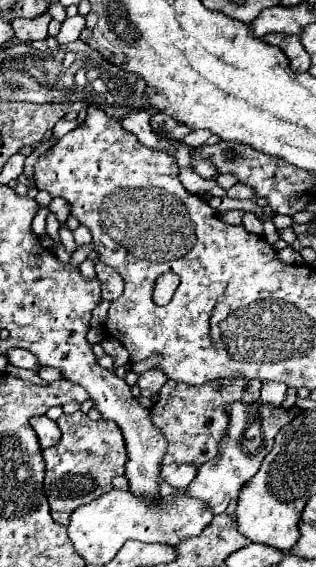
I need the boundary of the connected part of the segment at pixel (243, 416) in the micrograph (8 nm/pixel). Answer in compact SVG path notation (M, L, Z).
M262 401L248 403L248 405L246 403L230 405L230 423L228 423L228 431L220 443L218 455L198 469L198 475L186 487L188 497L202 499L206 503L206 507L212 509L214 515L222 513L228 507L228 503L238 497L242 485L258 471L262 459L266 457L266 453L270 453L270 449L274 445L276 433L284 425L288 425L296 413L298 413L298 407L294 407L290 411L284 411L282 407L270 409Z

